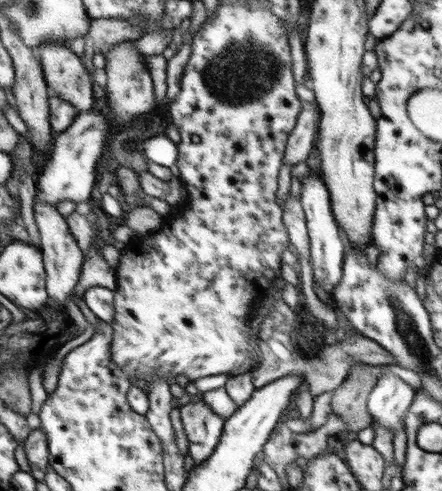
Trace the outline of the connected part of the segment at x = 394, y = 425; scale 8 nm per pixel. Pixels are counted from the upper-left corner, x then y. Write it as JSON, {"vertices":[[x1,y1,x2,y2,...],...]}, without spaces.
{"vertices":[[389,372,379,377,378,384,370,391,370,399,367,401,367,408,374,416,374,422,380,427,388,429,392,433,404,429,404,420,407,408,413,403,415,389,403,382,397,376,393,376]]}

